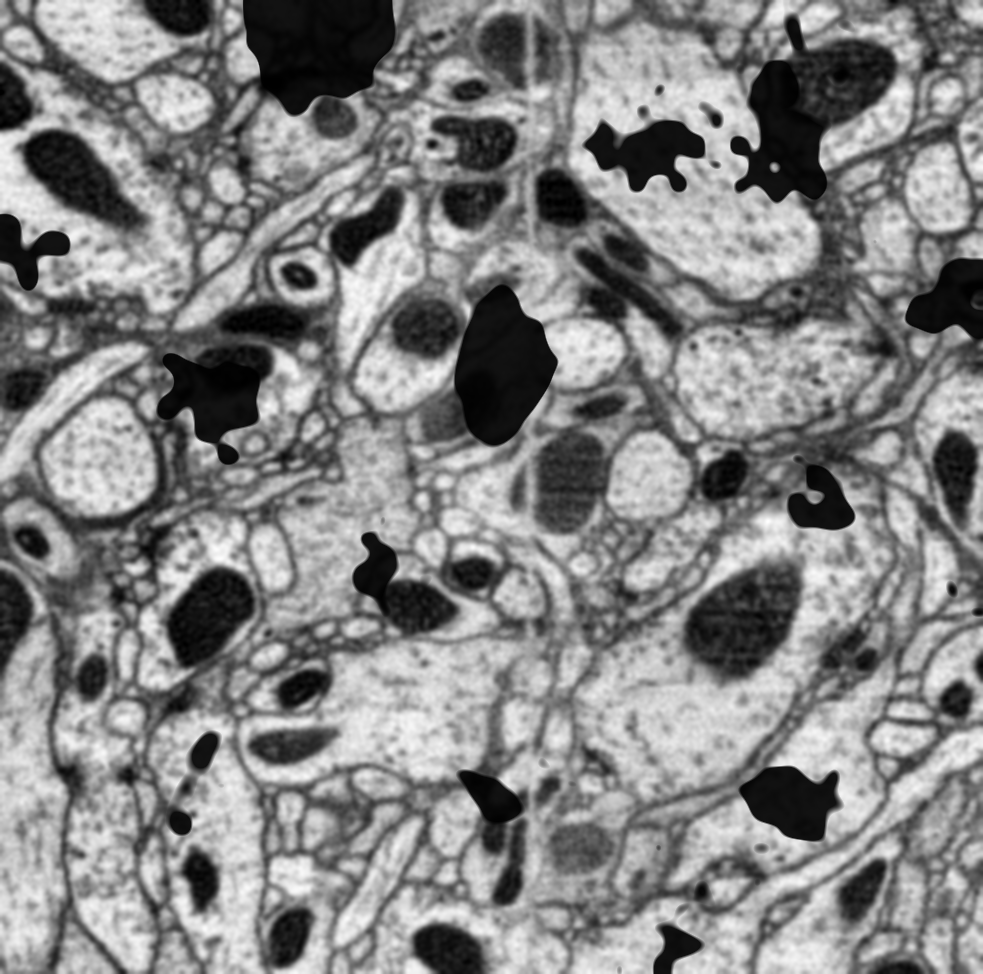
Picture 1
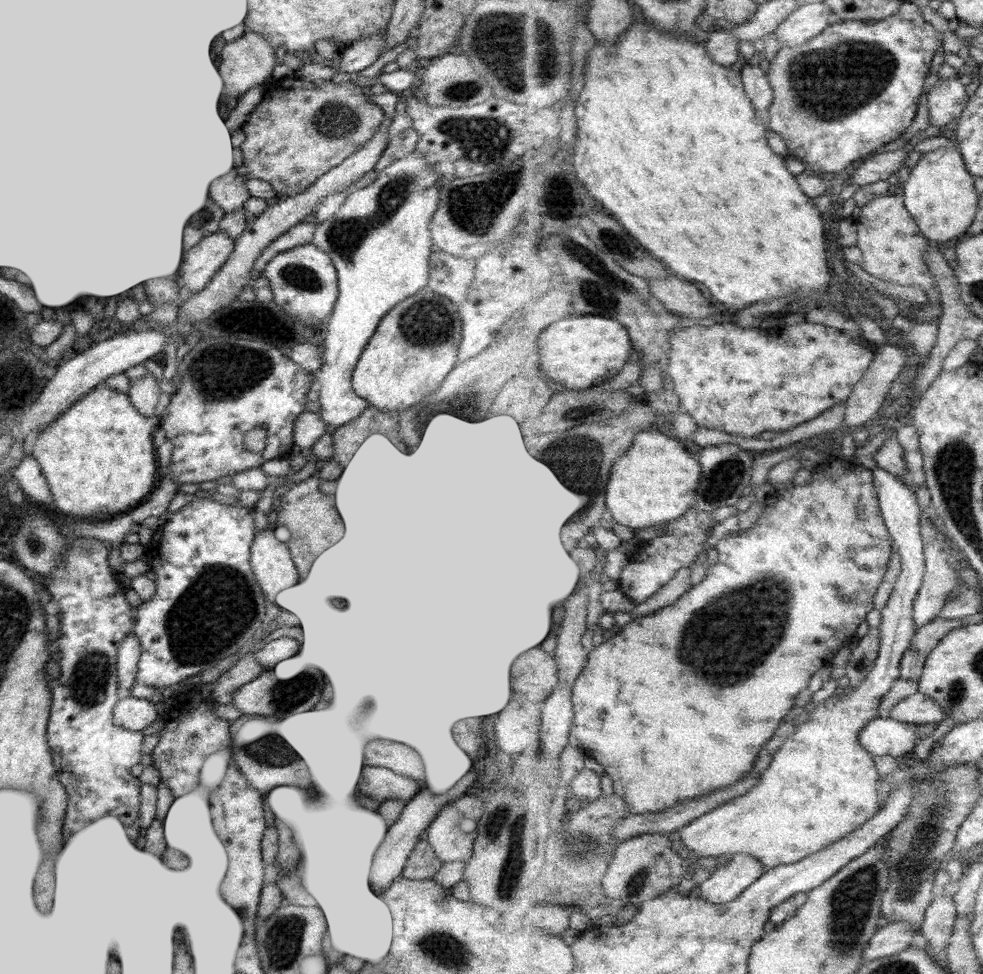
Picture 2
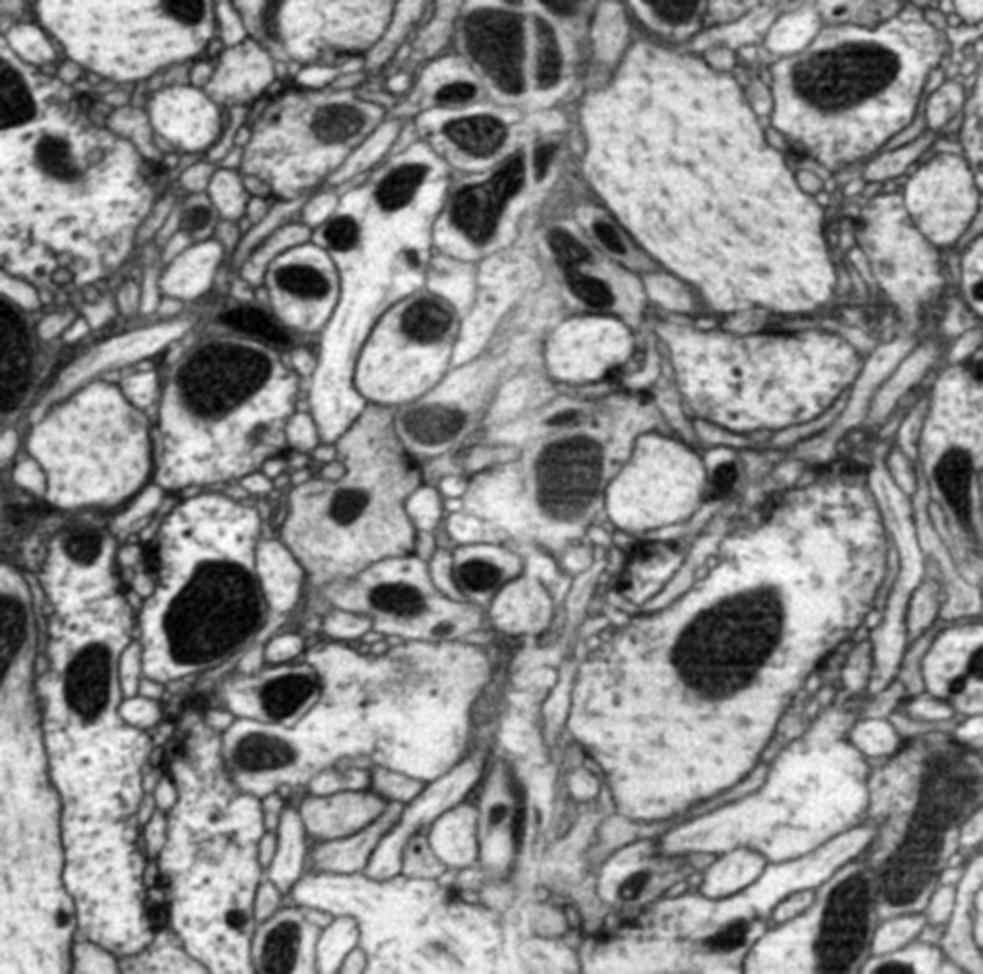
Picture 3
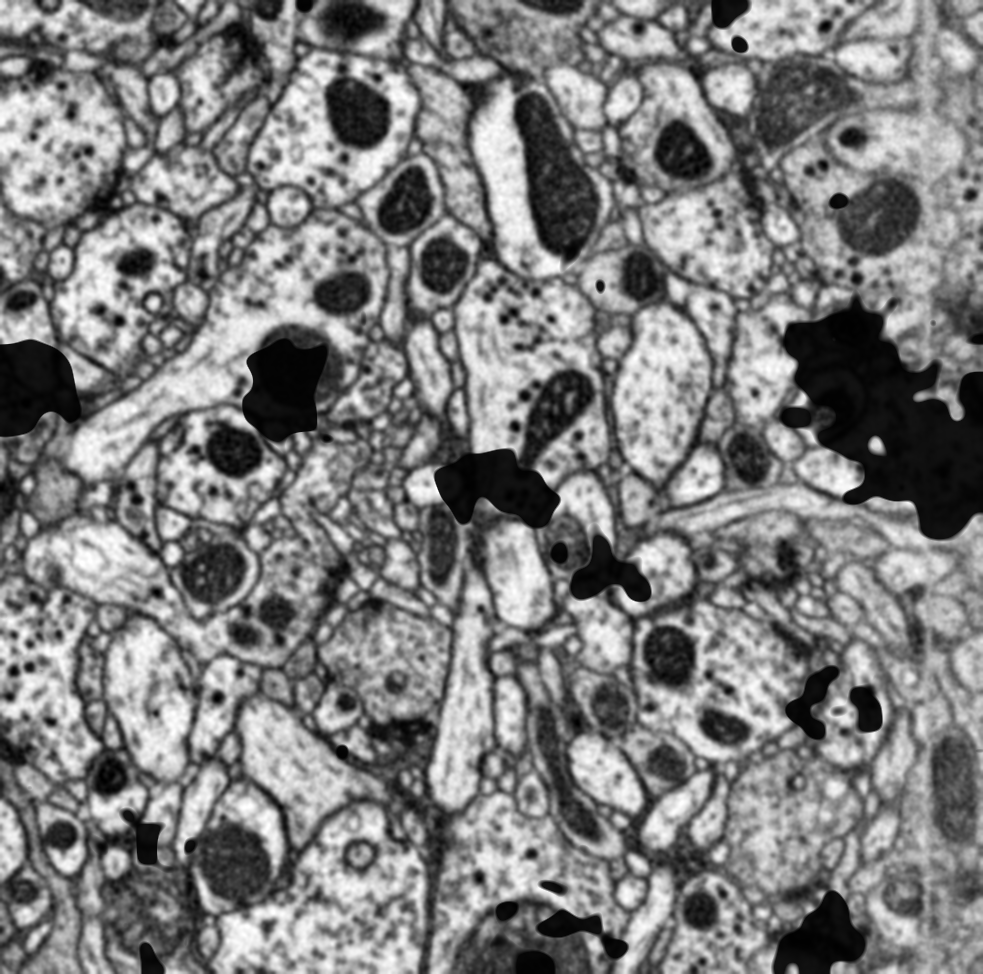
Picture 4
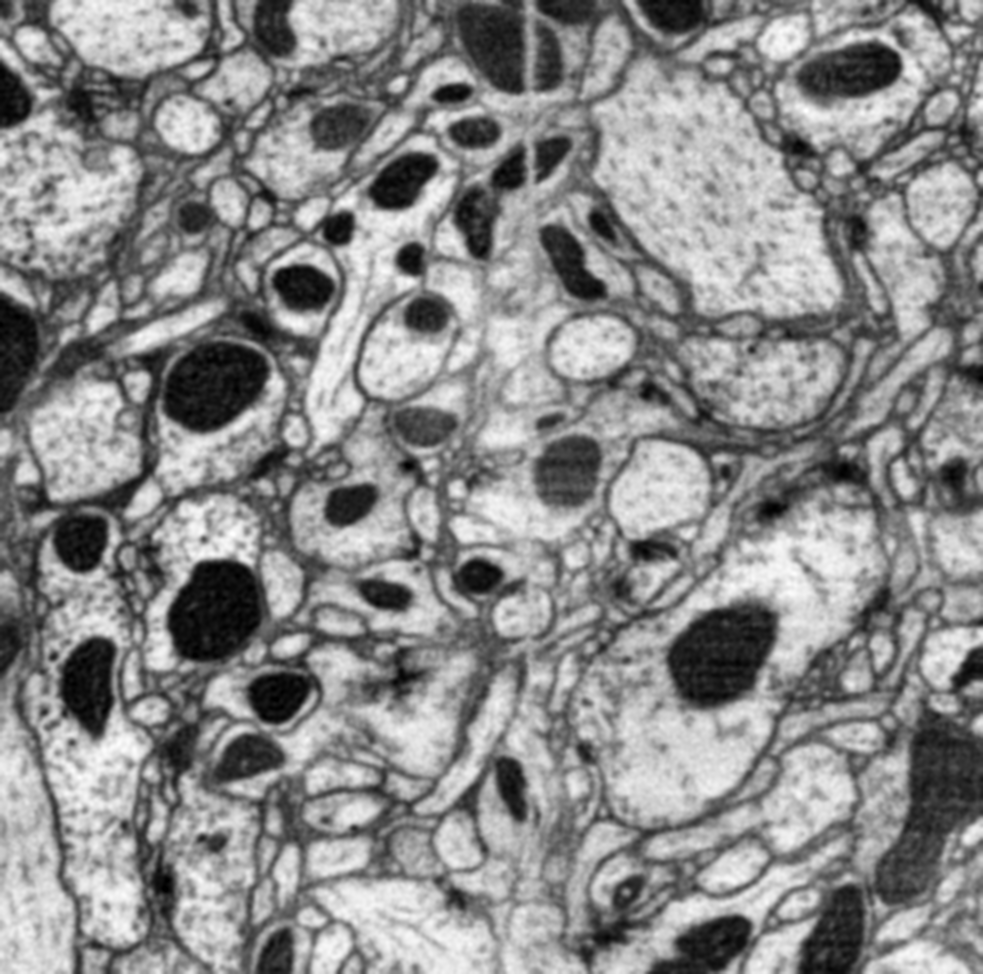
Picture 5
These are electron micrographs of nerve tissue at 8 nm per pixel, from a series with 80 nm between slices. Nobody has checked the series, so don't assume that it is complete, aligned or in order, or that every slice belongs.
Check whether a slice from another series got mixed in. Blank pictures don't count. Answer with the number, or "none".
4

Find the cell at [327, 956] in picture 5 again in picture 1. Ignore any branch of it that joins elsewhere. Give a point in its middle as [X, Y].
[388, 861]

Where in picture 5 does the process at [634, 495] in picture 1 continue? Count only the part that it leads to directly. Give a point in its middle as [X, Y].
[668, 483]

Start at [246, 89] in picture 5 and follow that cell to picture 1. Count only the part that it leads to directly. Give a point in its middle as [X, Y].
[247, 56]

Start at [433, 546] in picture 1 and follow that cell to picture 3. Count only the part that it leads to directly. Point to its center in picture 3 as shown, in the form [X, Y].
[439, 564]

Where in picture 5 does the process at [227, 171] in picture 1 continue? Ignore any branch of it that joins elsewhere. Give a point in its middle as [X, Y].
[230, 202]

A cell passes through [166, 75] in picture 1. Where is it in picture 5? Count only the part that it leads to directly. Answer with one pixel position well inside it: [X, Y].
[188, 126]

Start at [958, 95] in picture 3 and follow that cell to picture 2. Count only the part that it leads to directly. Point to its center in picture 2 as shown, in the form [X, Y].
[947, 102]

